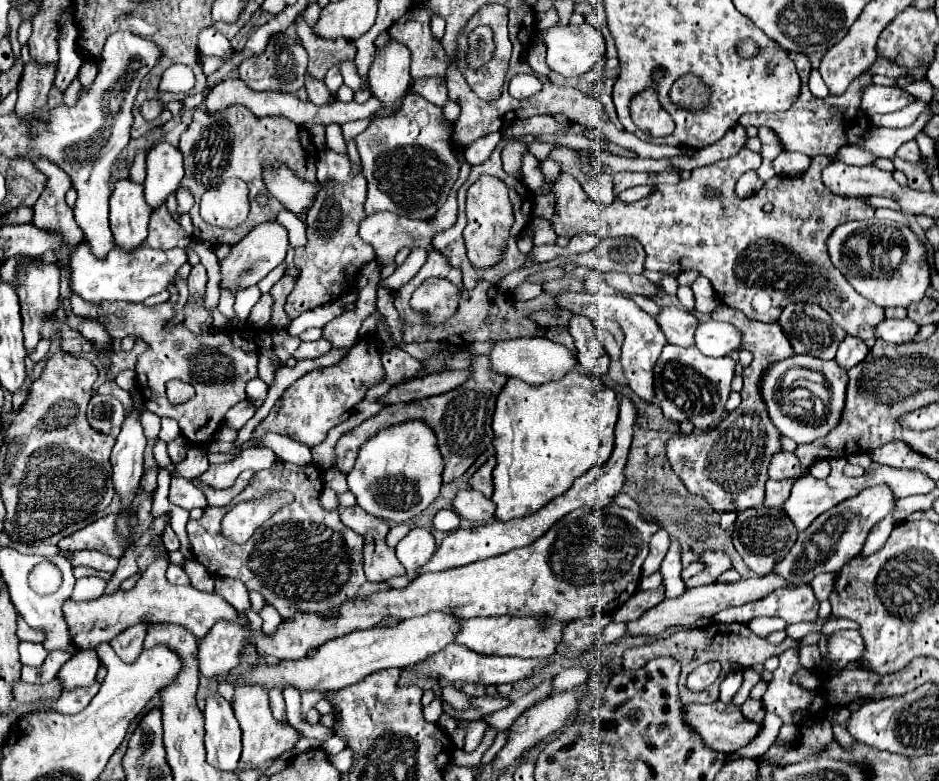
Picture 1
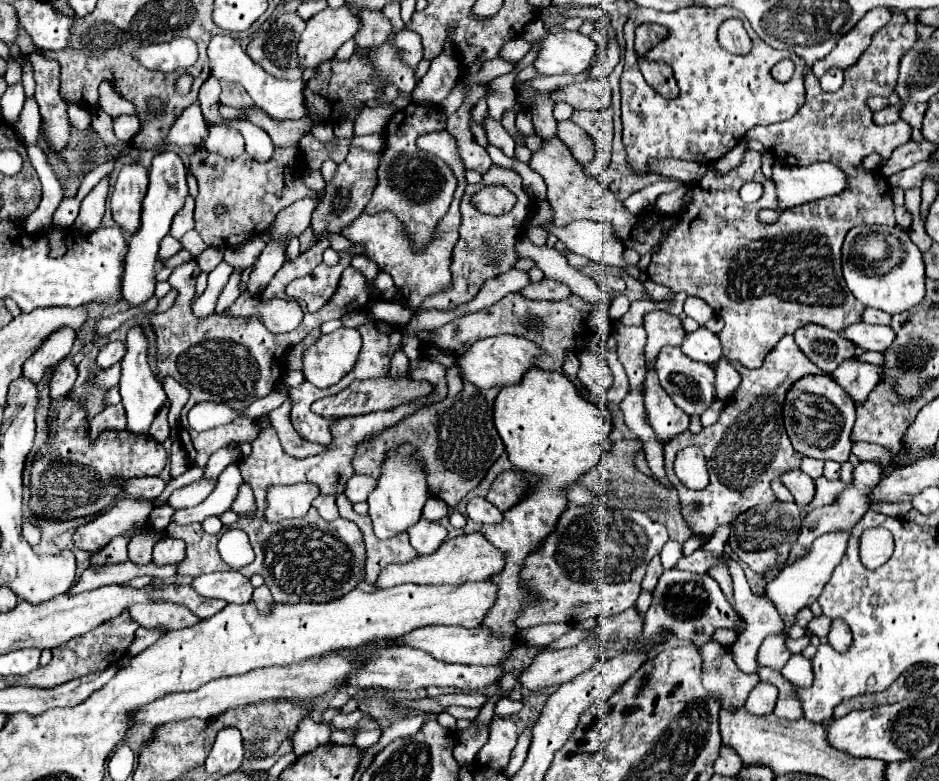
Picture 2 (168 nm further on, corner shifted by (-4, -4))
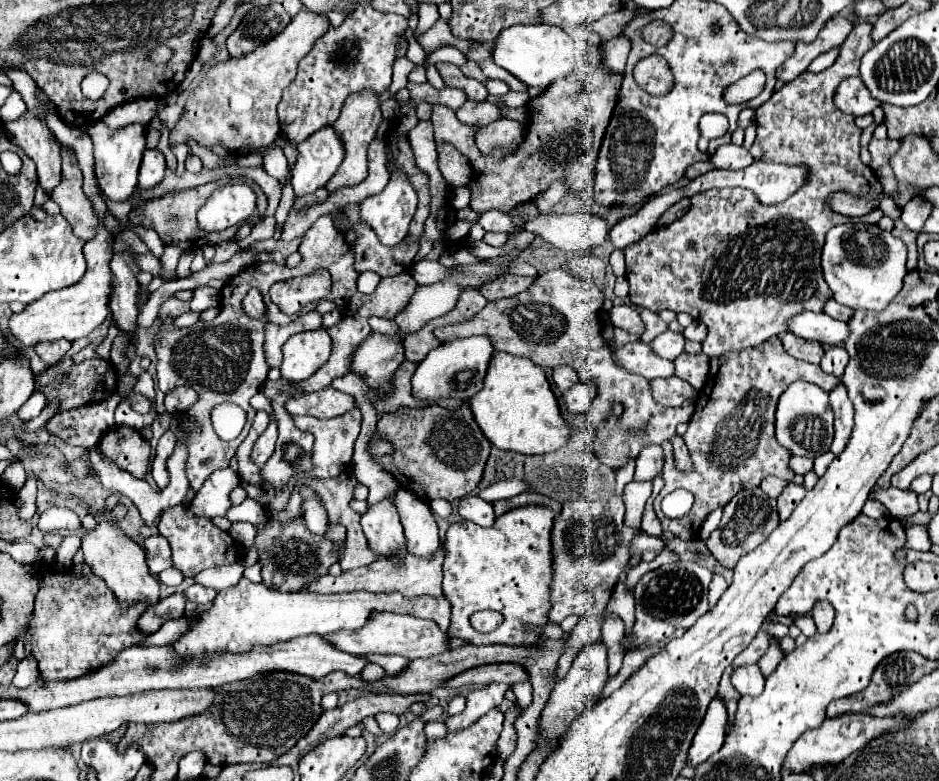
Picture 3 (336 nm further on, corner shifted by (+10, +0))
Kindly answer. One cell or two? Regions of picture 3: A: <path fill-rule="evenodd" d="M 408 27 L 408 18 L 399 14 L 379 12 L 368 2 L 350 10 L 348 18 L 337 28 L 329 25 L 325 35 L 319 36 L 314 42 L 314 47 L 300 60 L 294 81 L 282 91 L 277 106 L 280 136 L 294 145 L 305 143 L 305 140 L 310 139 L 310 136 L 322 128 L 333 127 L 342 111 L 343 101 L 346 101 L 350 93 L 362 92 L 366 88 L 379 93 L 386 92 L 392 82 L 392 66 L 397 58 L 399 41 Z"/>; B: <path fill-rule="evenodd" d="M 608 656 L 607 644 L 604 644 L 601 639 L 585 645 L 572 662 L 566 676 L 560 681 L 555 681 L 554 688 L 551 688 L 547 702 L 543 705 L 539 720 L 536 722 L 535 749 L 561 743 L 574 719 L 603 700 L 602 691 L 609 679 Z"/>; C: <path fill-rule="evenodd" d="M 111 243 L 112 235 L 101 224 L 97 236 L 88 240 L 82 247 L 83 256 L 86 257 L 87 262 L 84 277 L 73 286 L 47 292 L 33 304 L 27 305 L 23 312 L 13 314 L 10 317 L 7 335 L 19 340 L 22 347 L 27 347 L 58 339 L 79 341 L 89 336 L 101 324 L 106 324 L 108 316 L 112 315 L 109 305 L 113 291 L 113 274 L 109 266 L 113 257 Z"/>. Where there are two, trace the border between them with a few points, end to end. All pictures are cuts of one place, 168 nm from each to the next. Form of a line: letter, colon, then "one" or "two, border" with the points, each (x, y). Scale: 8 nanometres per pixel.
A: one
B: one
C: one

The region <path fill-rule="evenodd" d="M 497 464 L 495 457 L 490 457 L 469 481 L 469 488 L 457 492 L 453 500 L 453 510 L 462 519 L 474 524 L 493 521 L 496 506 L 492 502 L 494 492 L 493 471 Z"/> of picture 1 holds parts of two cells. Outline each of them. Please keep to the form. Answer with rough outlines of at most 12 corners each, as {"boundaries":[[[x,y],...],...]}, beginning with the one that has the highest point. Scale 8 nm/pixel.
{"boundaries":[[[490,457],[473,473],[469,487],[492,499],[493,471],[497,464]],[[472,487],[457,492],[453,510],[474,524],[493,521],[492,499]]]}

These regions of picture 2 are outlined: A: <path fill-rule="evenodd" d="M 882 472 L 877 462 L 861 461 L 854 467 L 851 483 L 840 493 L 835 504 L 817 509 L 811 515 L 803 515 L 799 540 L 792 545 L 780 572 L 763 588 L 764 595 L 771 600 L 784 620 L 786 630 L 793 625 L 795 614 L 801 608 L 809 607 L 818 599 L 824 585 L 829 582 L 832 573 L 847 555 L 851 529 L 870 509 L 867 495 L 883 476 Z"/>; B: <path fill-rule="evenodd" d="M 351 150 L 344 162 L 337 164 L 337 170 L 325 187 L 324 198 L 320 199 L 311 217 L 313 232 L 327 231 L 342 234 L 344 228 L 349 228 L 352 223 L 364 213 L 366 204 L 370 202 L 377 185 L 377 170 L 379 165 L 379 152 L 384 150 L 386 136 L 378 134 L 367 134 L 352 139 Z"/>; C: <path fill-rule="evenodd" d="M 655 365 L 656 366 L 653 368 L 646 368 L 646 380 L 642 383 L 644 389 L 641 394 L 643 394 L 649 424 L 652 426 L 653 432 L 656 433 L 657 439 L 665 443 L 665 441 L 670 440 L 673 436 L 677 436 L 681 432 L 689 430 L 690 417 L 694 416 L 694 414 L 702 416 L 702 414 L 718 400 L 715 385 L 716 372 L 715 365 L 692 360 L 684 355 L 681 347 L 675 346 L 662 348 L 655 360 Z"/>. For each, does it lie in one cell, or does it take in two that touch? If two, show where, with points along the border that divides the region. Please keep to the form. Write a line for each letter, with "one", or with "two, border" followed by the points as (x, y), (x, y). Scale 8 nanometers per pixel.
A: two, border (850, 531), (825, 531), (811, 542), (805, 553), (785, 565)
B: two, border (351, 148), (358, 146), (366, 150), (378, 152)
C: two, border (656, 366), (655, 369), (661, 387), (669, 398), (690, 416)

